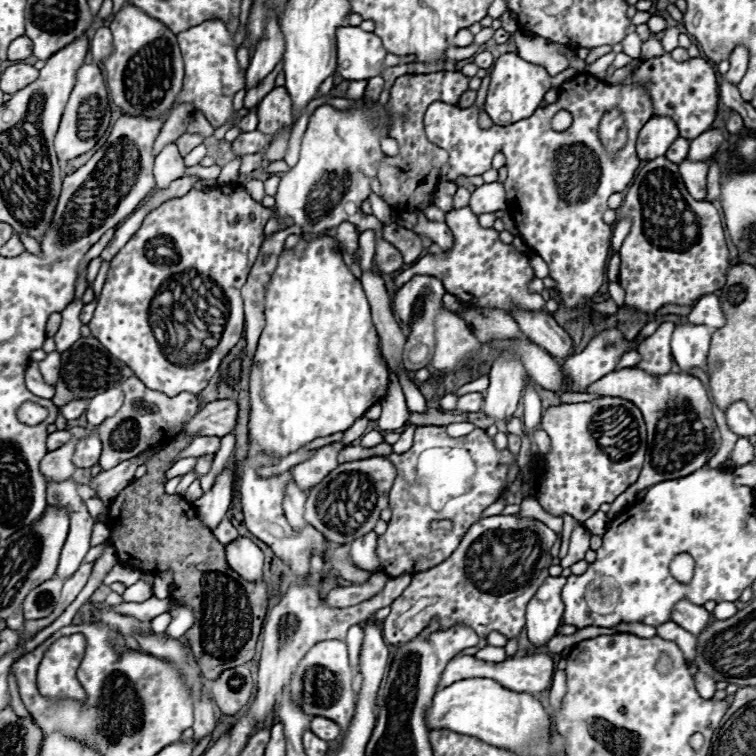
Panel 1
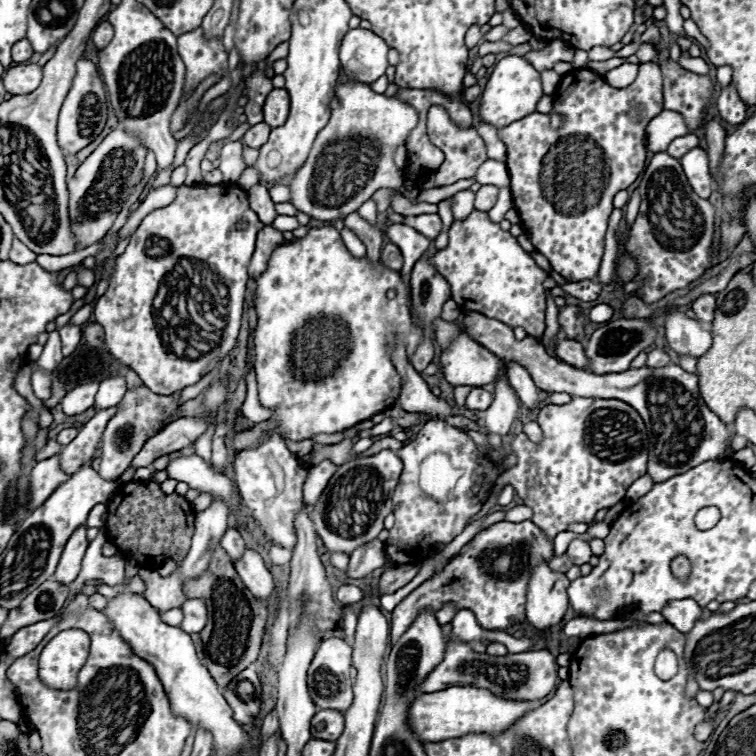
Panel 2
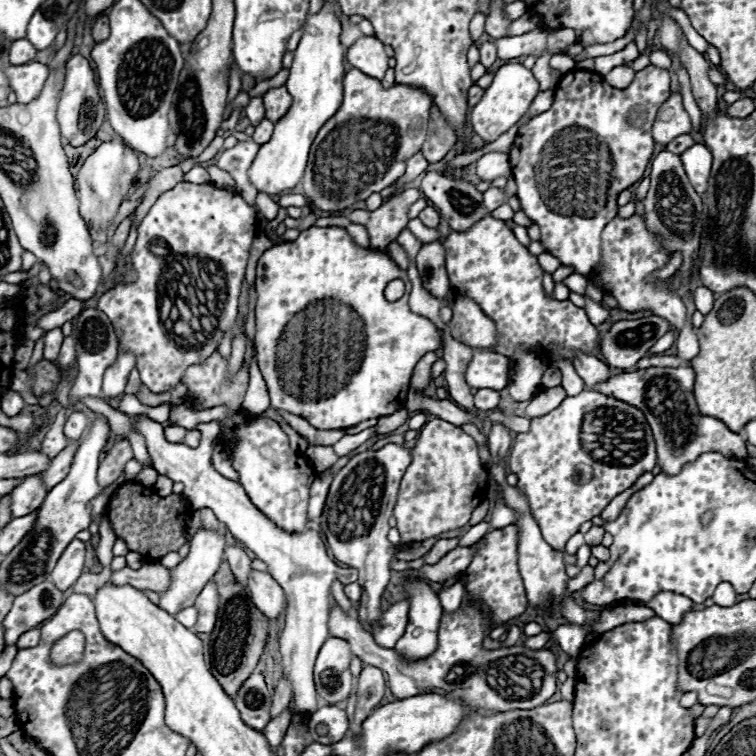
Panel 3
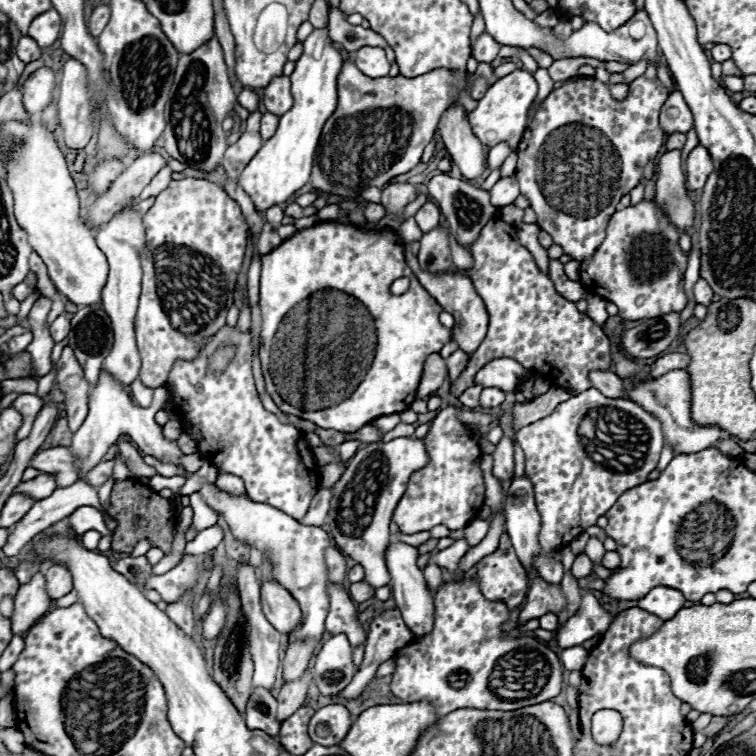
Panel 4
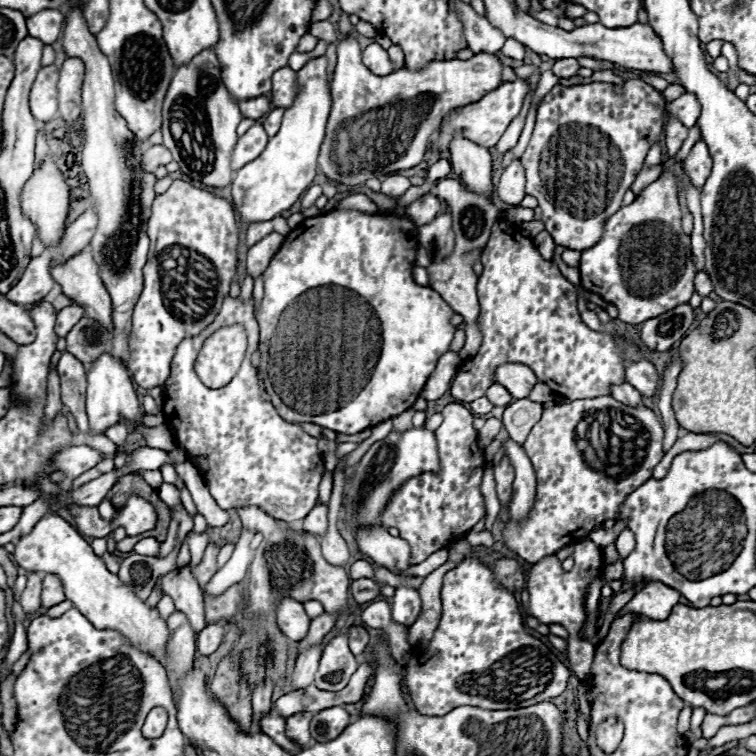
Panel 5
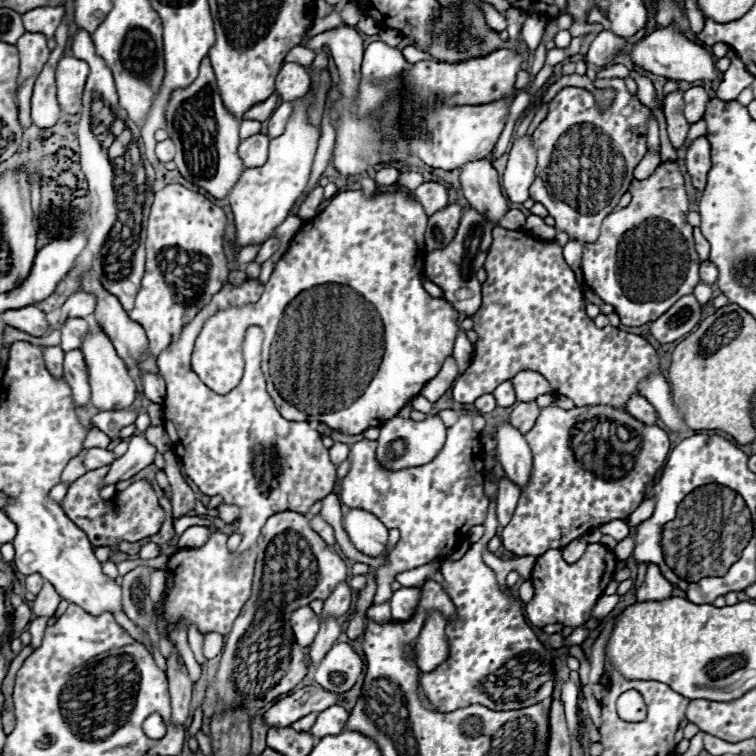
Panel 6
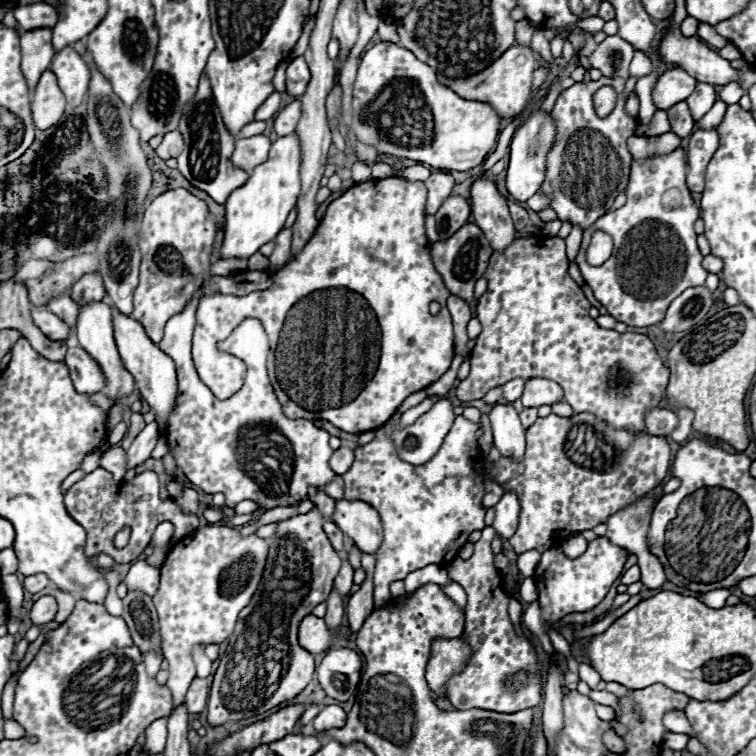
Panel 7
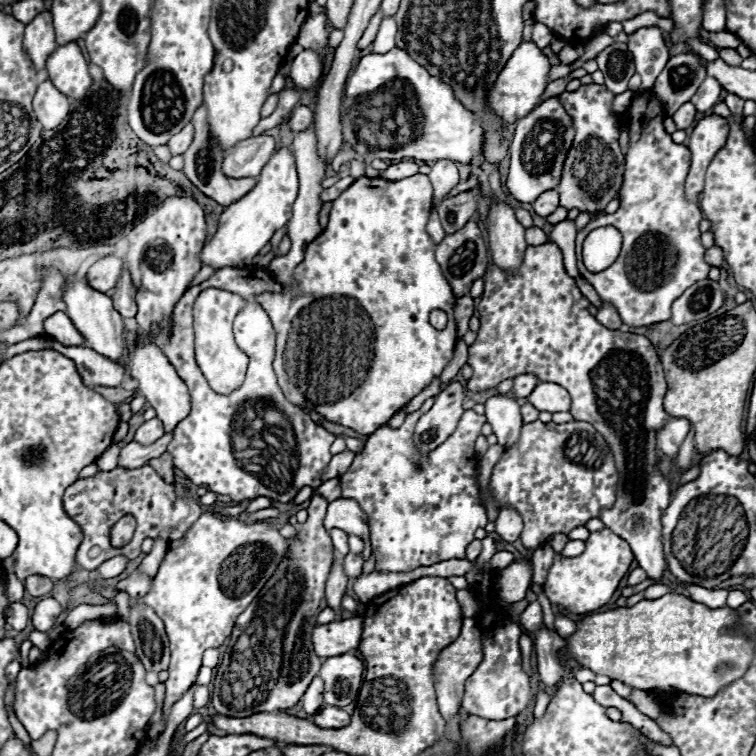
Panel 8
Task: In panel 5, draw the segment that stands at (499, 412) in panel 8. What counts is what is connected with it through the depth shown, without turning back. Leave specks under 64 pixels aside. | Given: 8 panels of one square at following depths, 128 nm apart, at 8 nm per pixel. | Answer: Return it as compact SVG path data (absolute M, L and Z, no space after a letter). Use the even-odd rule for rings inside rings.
M508 438L504 442L504 450L512 462L514 472L516 472L514 494L512 494L512 502L510 502L510 518L522 520L522 518L526 518L528 510L532 508L534 496L536 496L534 468L532 468L532 462L530 462L526 450L518 442L514 442L512 438Z

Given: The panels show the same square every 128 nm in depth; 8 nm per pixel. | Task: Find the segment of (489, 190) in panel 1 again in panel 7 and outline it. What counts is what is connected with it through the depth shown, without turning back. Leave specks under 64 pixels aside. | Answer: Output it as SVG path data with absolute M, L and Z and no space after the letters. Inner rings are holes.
M536 110L532 112L520 128L514 132L512 144L510 144L510 164L506 172L506 188L510 196L518 202L526 202L530 196L534 196L546 178L546 156L552 150L556 142L556 120L550 112Z

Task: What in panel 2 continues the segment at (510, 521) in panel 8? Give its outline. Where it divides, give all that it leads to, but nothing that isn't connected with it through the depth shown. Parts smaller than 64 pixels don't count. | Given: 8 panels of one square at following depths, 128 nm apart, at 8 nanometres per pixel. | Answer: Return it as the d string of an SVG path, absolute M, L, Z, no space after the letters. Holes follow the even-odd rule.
M500 376L496 380L496 394L494 394L492 406L486 410L486 418L484 418L488 434L506 436L512 422L516 420L518 406L520 402L514 388L508 384L506 376Z

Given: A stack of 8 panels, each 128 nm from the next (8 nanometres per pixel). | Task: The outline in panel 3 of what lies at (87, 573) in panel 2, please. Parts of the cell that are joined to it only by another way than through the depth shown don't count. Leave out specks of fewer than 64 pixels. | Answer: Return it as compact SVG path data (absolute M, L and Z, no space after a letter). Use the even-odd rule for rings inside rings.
M146 562L140 570L124 568L124 570L114 572L110 582L132 584L138 590L154 590L154 592L162 594L170 588L172 576L170 576L170 570L164 568L160 562Z

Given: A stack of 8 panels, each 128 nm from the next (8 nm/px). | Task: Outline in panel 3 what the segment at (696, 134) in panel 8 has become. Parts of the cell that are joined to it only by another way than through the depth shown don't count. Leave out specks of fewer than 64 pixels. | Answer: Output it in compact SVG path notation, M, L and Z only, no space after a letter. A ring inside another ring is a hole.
M694 144L682 154L682 162L686 168L686 174L698 194L702 194L708 186L708 174L712 166L712 154L704 144Z

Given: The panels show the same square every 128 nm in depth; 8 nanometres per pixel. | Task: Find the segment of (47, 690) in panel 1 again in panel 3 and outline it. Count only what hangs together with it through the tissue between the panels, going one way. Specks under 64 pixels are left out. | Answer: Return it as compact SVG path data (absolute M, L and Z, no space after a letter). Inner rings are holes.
M70 632L52 646L50 660L62 666L68 662L78 662L82 652L84 652L84 636L80 632Z

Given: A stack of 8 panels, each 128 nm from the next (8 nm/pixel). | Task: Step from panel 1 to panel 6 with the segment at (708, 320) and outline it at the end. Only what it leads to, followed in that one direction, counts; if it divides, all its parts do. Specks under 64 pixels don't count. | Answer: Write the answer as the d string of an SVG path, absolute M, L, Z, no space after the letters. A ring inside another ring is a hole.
M704 260L704 262L700 264L700 278L702 278L702 282L714 284L714 282L716 282L716 276L718 276L718 270L716 270L714 262Z

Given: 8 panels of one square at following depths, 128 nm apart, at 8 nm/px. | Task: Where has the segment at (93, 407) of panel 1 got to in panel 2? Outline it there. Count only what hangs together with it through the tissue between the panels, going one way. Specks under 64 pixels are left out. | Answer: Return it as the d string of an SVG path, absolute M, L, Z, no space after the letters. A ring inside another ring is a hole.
M120 374L110 376L110 378L106 378L106 380L100 382L100 390L96 394L94 408L96 410L112 408L112 406L120 404L120 400L124 398L124 394L126 394L126 380L124 380L124 376L120 376Z

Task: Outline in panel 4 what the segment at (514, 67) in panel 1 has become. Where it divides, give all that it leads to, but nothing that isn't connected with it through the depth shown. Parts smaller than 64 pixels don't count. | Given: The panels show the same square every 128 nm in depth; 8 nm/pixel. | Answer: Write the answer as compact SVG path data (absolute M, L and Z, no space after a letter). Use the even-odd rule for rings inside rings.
M516 70L508 76L502 76L496 80L482 100L478 100L478 106L468 112L468 122L472 126L472 132L478 136L478 140L486 146L496 146L498 142L508 142L510 148L516 148L522 140L522 134L528 126L528 108L538 92L536 80L526 70Z

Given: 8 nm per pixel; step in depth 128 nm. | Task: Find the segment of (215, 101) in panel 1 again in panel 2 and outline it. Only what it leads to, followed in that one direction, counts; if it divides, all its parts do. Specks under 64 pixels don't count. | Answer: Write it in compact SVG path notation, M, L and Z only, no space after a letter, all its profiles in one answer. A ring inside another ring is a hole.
M200 28L178 36L178 52L186 64L184 90L196 88L210 74L224 76L228 72L228 54L222 42L204 38Z

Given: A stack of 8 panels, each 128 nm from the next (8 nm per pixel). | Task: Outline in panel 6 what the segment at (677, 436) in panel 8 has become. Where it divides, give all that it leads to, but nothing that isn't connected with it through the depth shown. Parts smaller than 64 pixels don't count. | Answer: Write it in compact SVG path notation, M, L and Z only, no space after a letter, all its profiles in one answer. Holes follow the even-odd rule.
M632 396L630 402L628 402L628 412L636 420L644 422L646 426L654 426L656 424L656 410L644 396Z

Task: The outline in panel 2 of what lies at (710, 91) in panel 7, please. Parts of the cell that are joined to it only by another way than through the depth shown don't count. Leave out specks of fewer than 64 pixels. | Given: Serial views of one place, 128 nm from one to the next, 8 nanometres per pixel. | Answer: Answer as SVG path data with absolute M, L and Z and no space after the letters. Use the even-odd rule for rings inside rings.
M662 110L646 128L646 148L650 152L664 152L674 138L686 134L688 126L684 116L674 110Z

